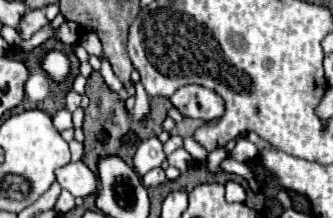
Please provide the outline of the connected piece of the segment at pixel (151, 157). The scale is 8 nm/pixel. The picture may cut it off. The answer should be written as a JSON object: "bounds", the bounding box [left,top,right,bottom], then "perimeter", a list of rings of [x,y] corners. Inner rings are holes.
{"bounds":[134,137,166,175],"perimeter":[[[158,137],[146,139],[144,143],[140,143],[140,147],[134,153],[134,169],[138,175],[146,175],[150,169],[156,169],[162,165],[162,161],[166,159],[164,151],[162,151],[162,143]]]}

